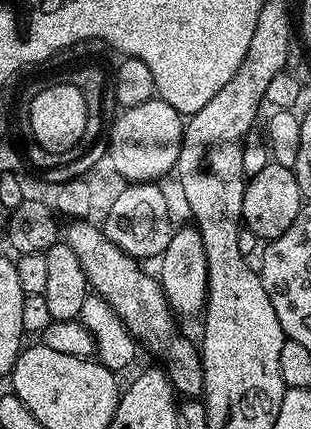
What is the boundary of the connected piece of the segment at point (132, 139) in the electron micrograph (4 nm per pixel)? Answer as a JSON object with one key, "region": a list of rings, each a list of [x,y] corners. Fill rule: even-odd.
{"region":[[[160,97],[148,99],[143,105],[124,108],[121,116],[113,123],[113,132],[109,135],[109,159],[113,167],[129,183],[152,183],[160,180],[160,175],[165,175],[174,170],[181,148],[181,133],[183,130],[183,116],[167,101]]]}

